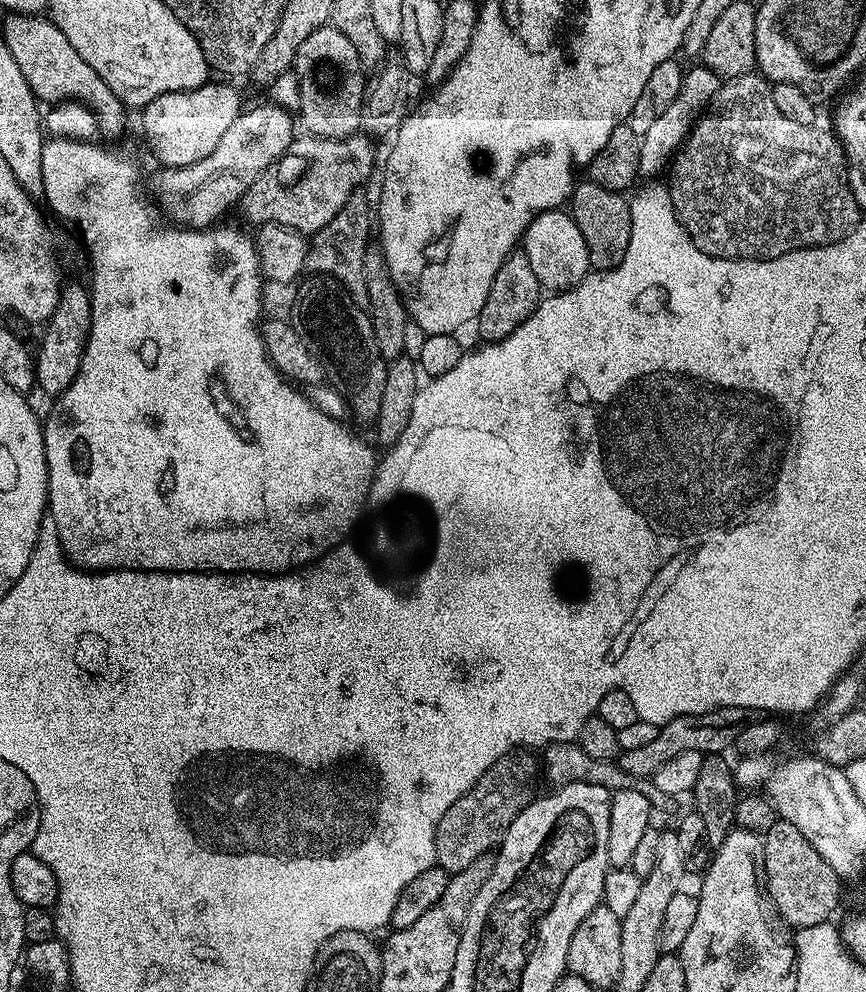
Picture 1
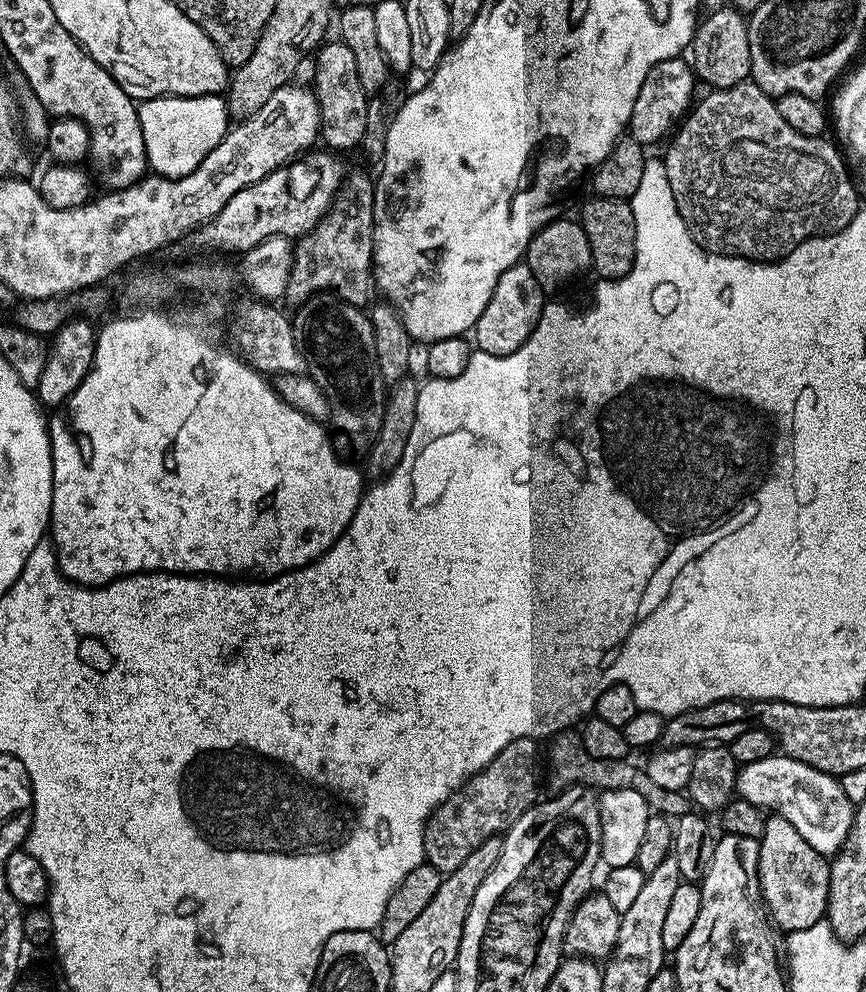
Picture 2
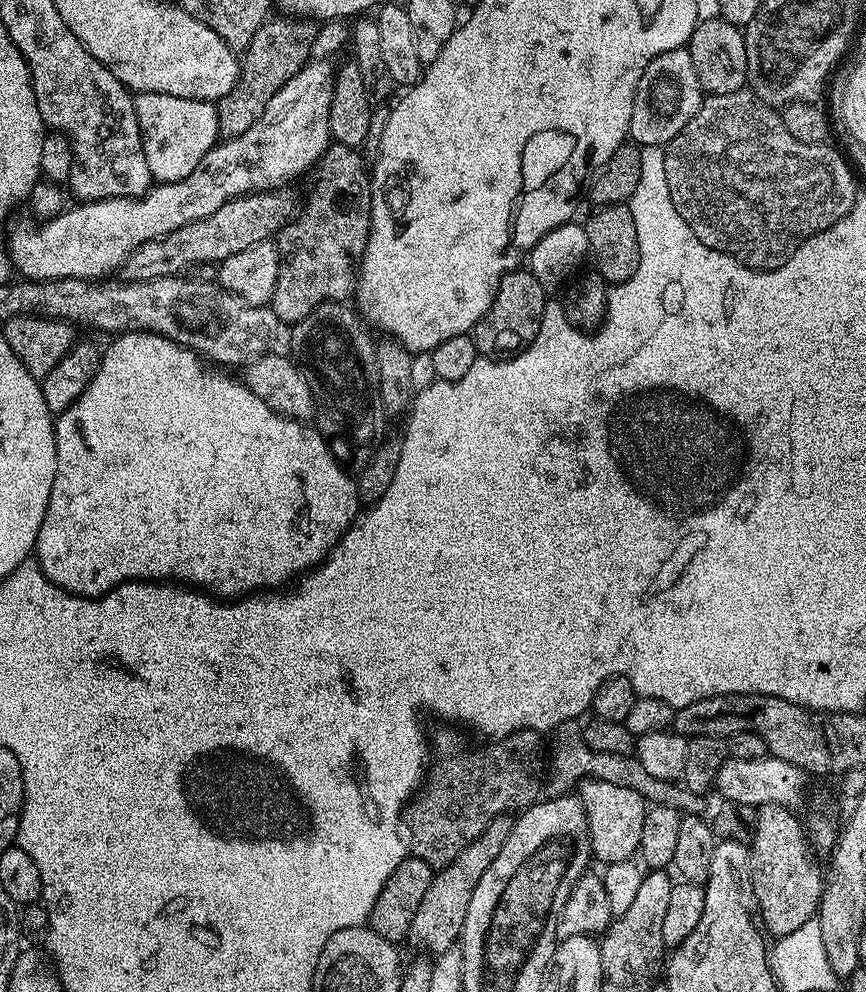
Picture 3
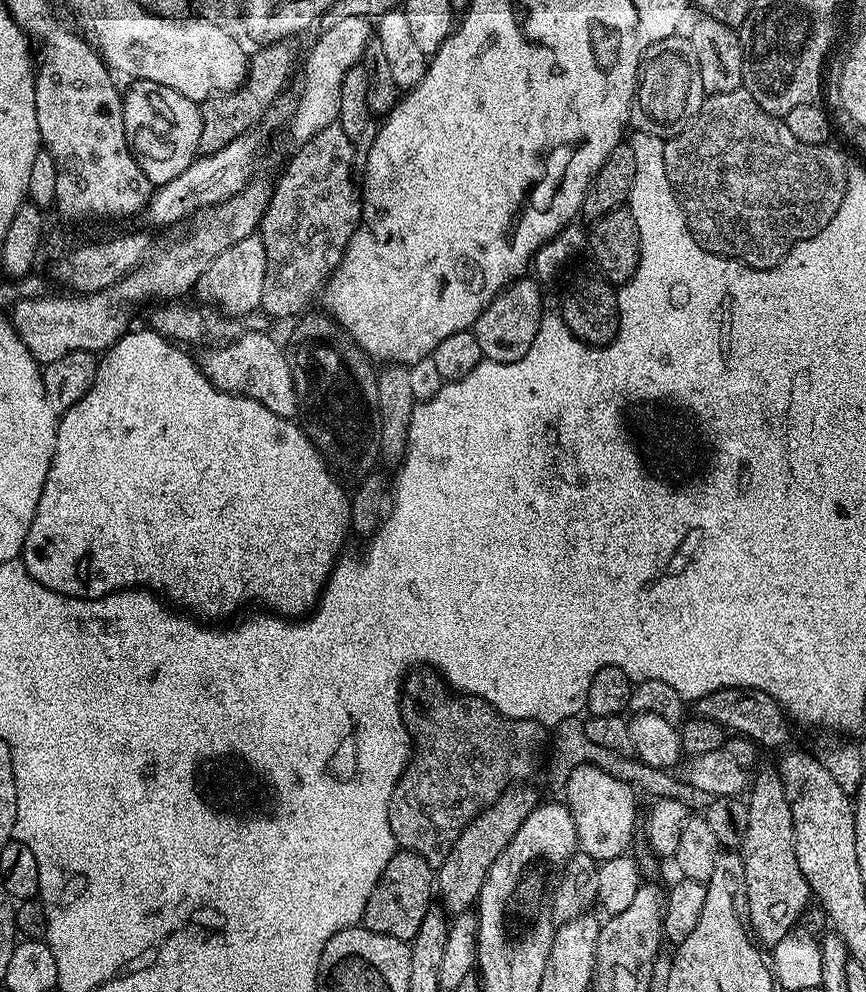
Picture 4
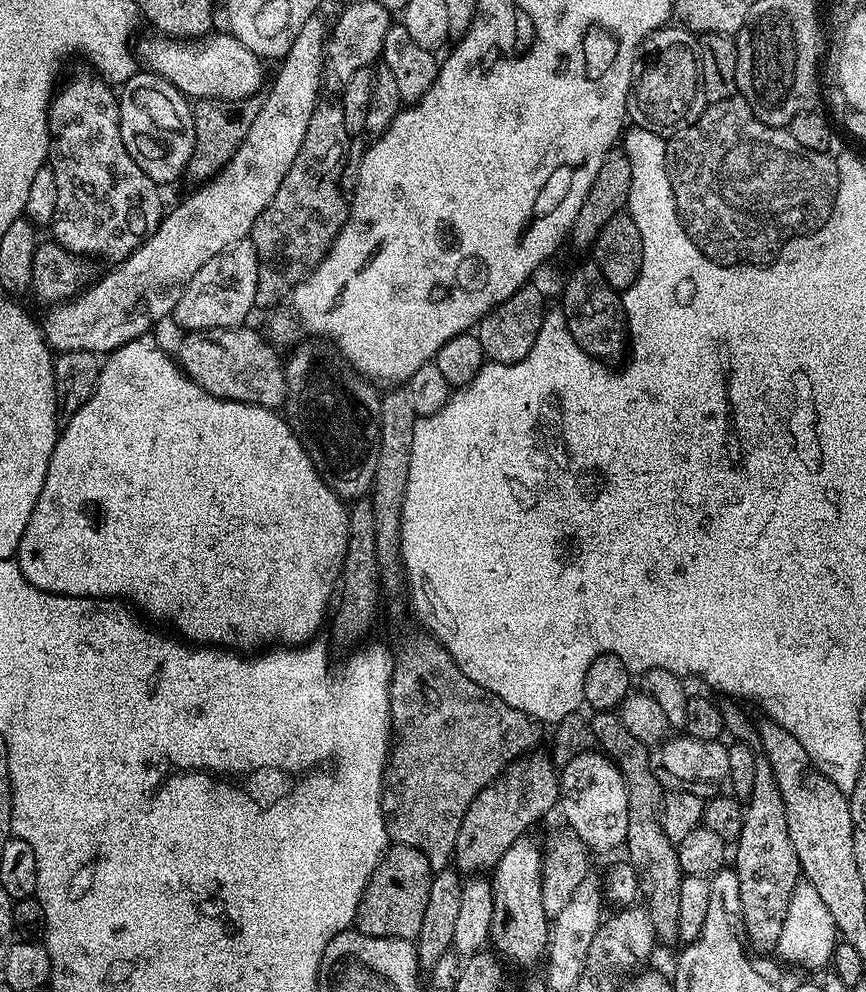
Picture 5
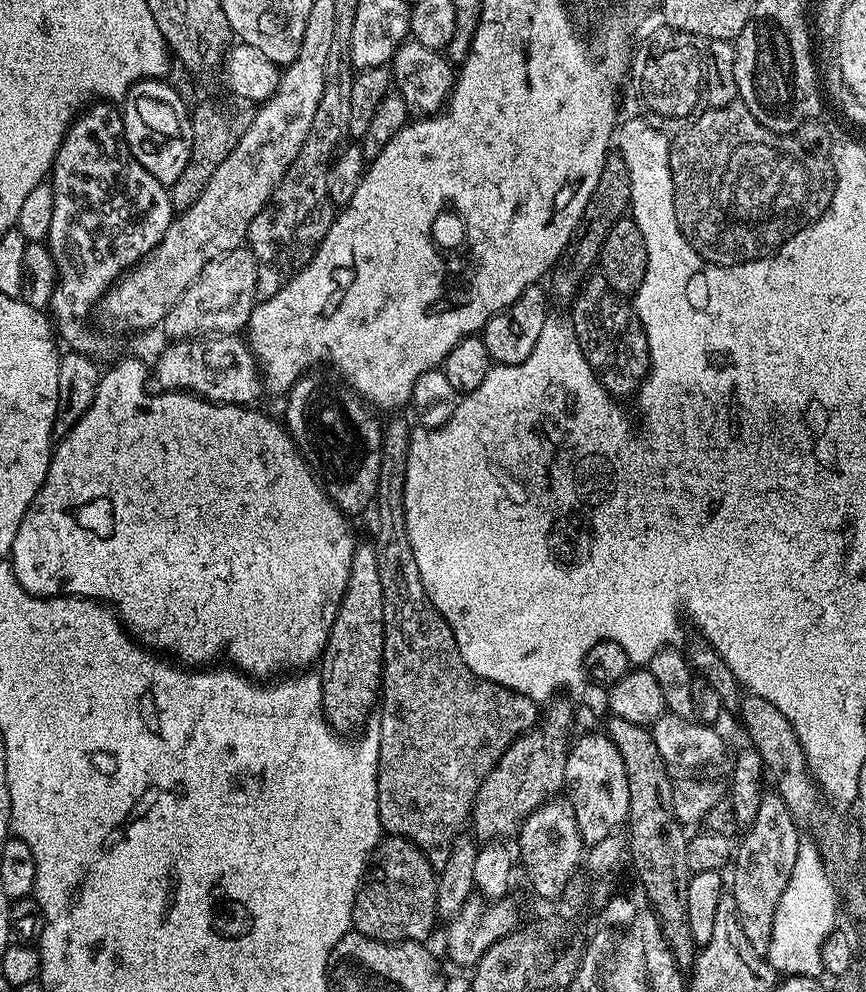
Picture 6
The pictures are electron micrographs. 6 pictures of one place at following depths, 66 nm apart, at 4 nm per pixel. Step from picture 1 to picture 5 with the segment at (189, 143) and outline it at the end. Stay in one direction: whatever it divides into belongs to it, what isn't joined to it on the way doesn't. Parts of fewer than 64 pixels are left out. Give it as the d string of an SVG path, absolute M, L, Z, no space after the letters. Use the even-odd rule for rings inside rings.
M138 70L118 92L120 137L134 162L158 186L185 175L194 150L194 118L189 97L151 70Z

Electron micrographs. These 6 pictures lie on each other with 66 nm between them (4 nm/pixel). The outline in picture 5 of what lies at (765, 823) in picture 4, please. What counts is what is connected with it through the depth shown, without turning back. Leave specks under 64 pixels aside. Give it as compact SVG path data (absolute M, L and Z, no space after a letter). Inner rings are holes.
M732 698L719 701L725 731L730 736L732 734L735 741L750 746L751 752L755 754L754 786L744 804L744 821L739 841L735 845L734 871L738 874L740 891L738 911L744 922L747 943L757 953L760 951L772 954L776 952L776 943L782 934L782 922L786 922L786 910L790 906L790 898L796 885L801 883L802 873L798 854L794 854L790 830L786 826L786 806L782 802L782 790L778 790L774 770L764 753L759 727L750 723L739 704L739 701Z

